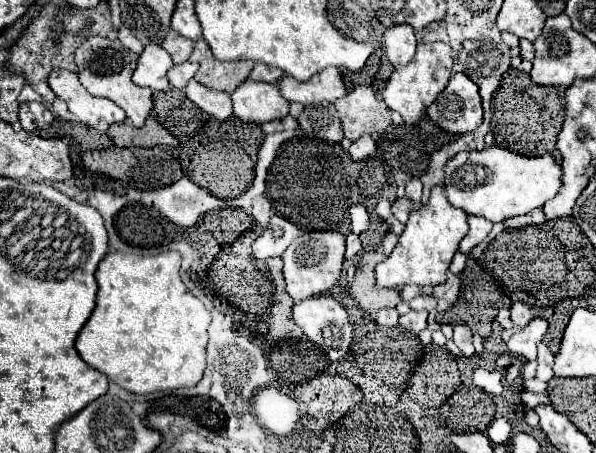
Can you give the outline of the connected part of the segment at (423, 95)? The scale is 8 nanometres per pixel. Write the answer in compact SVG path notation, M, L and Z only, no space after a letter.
M444 42L418 44L418 50L412 62L406 66L398 66L392 72L386 84L386 104L402 116L405 125L414 125L422 118L424 110L436 100L436 96L446 88L450 76L452 76L450 46Z

